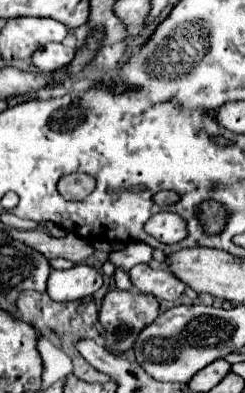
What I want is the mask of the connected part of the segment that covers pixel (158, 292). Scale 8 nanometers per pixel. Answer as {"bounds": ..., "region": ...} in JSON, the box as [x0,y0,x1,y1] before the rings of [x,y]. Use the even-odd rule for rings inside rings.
{"bounds":[129,263,181,301],"region":[[[147,263],[135,265],[129,277],[139,293],[153,295],[157,301],[177,301],[181,295],[171,295],[175,291],[175,277],[169,271],[155,271]],[[167,293],[167,295],[165,295]]]}

